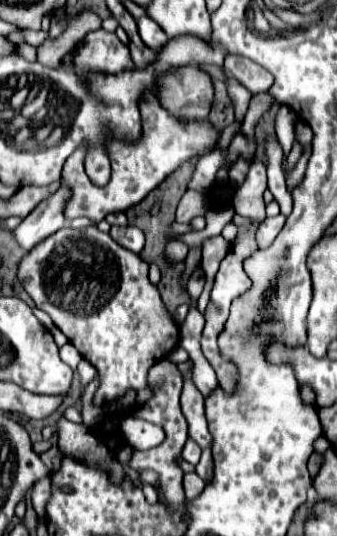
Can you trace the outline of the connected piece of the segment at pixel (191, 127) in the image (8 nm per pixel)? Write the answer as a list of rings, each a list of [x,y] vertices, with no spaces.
[[[149,95],[149,101],[141,97],[141,117],[145,127],[145,139],[125,147],[125,143],[109,143],[111,155],[111,179],[107,185],[93,185],[87,173],[83,173],[83,155],[85,147],[79,147],[63,167],[61,185],[71,189],[71,197],[65,201],[63,215],[67,225],[77,217],[87,217],[95,223],[103,221],[107,213],[127,211],[141,203],[155,187],[159,187],[171,173],[175,173],[183,163],[209,155],[215,151],[219,141],[219,129],[209,119],[185,119],[165,111],[165,107]]]

